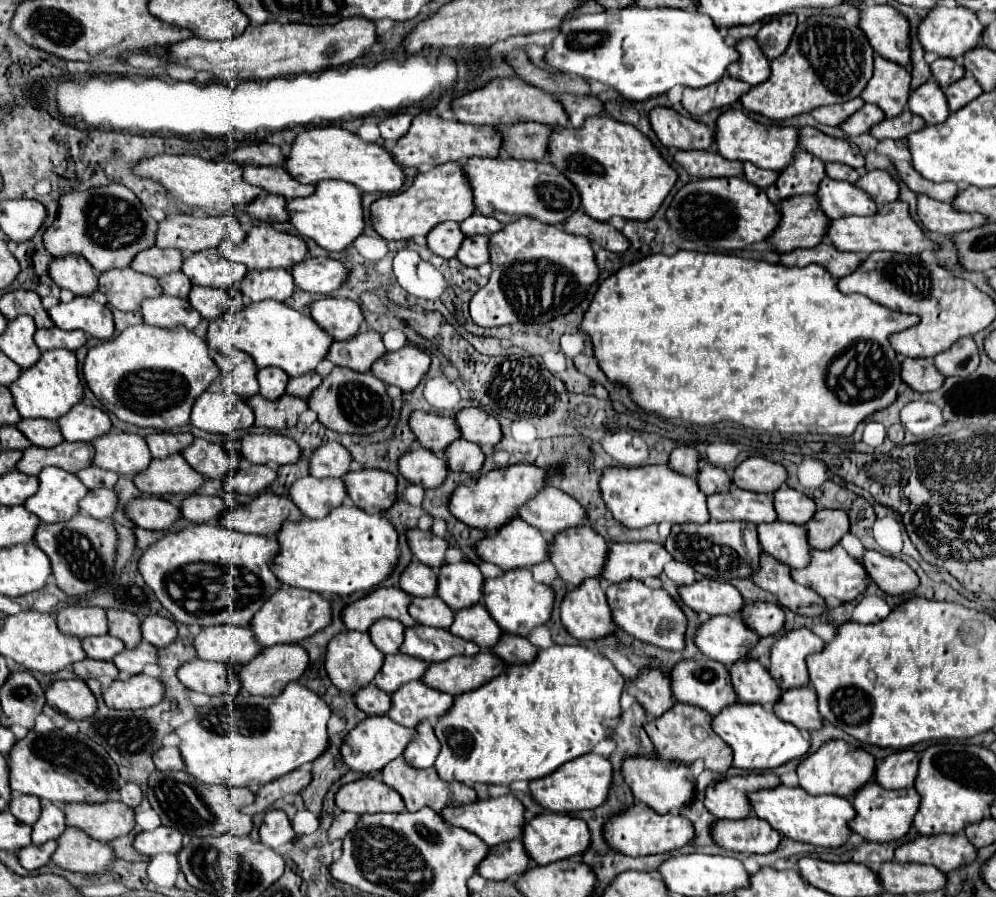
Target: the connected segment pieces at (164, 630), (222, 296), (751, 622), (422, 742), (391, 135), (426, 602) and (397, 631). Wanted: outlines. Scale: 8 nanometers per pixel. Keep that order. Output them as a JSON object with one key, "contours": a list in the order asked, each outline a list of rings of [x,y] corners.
{"contours":[[[[149,615],[141,621],[141,631],[143,639],[155,645],[157,649],[169,647],[177,639],[177,627],[171,619],[159,617],[159,615]]],[[[195,285],[189,293],[189,303],[201,313],[203,319],[211,321],[217,319],[217,315],[227,313],[227,311],[235,311],[237,305],[239,309],[245,307],[243,303],[243,295],[237,291],[237,301],[231,297],[231,293],[227,289],[211,289],[211,287],[199,287]]],[[[757,601],[741,609],[741,619],[747,627],[755,629],[761,637],[775,635],[785,625],[785,611],[777,603]]],[[[431,721],[419,723],[415,727],[415,731],[417,731],[417,735],[407,745],[403,757],[405,757],[405,763],[411,763],[411,767],[427,769],[435,763],[435,759],[439,755],[439,741],[435,739],[435,729],[433,729]]],[[[395,113],[387,119],[383,119],[379,123],[381,137],[385,141],[397,141],[399,137],[403,137],[407,133],[407,129],[411,125],[411,119],[413,119],[413,115],[409,115],[409,113]]],[[[415,597],[411,601],[409,613],[417,623],[435,629],[449,629],[455,619],[455,613],[439,597],[425,597],[425,599]]],[[[381,619],[369,629],[369,635],[375,647],[385,655],[389,655],[389,653],[399,653],[399,647],[403,645],[403,631],[405,627],[399,621]]]]}

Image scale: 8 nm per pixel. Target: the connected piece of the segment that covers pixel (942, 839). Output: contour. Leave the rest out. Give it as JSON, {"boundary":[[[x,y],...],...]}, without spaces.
{"boundary":[[[929,835],[917,837],[915,841],[903,843],[895,849],[897,863],[921,863],[933,865],[943,873],[951,873],[963,863],[973,863],[977,859],[977,849],[973,843],[959,835]]]}

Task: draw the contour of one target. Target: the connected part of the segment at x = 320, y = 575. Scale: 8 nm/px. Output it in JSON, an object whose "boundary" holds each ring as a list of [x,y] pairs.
{"boundary":[[[351,503],[335,507],[325,519],[283,523],[277,541],[281,553],[271,563],[277,579],[291,587],[329,595],[369,593],[399,563],[399,535],[383,513],[367,513]]]}

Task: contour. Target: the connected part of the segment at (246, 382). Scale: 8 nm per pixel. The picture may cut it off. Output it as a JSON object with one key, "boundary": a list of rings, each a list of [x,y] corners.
{"boundary":[[[236,350],[234,357],[224,356],[217,353],[219,359],[223,359],[223,371],[221,371],[221,387],[227,393],[233,393],[237,397],[251,397],[255,393],[259,393],[259,385],[257,385],[257,367],[255,361],[243,351]]]}

